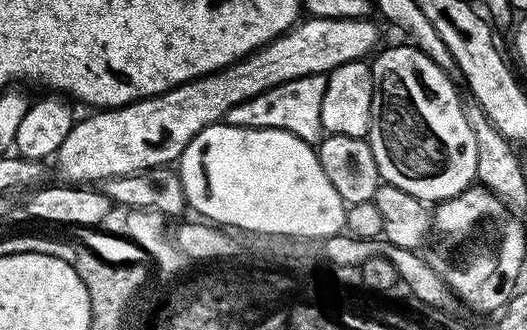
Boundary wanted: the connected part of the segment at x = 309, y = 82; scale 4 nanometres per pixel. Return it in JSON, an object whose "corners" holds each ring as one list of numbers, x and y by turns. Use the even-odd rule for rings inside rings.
{"corners":[[325,74,306,75,298,79,290,79,290,83,282,83,278,87,270,87,262,95,235,105,224,117,223,124,237,125,247,129,277,129,290,131,298,135,307,145,319,146,325,136,322,127,322,99,326,96]]}

